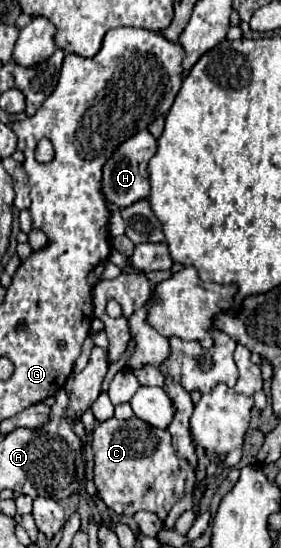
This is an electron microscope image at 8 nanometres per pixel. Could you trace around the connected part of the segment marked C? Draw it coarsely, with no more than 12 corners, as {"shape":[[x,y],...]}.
{"shape":[[110,417],[94,483],[118,517],[166,519],[196,485],[166,429]]}

